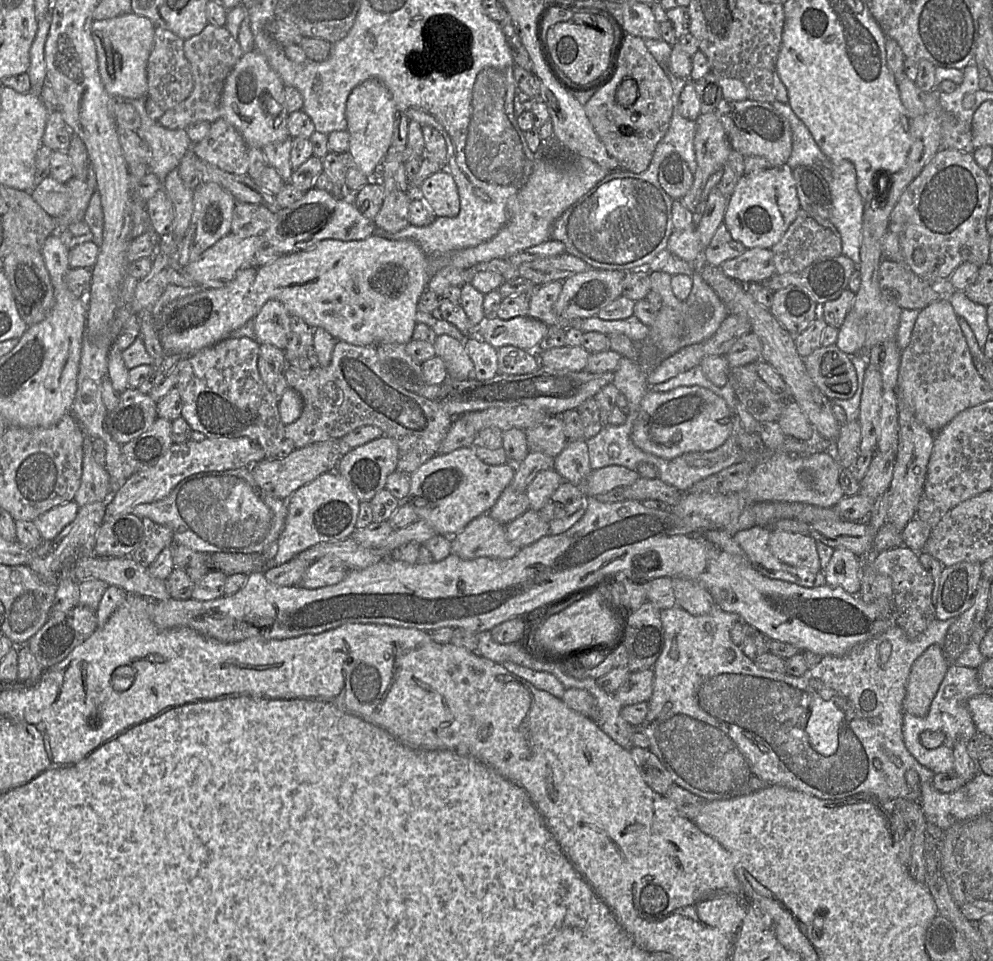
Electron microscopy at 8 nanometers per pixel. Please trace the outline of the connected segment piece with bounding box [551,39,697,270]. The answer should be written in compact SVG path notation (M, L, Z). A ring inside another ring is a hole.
M645 39L645 45L666 72L673 88L675 109L667 133L656 146L644 172L633 173L623 169L611 171L567 208L554 222L551 230L551 239L562 242L567 254L582 259L594 269L631 270L646 267L661 251L667 249L669 237L675 230L672 221L674 200L658 180L660 165L665 158L677 153L693 174L697 169L694 149L696 122L684 118L678 110L679 96L688 80L669 71L668 62L673 45L663 39Z

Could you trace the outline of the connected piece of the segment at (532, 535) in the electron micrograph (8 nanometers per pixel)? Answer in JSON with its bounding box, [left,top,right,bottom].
[505,510,549,548]

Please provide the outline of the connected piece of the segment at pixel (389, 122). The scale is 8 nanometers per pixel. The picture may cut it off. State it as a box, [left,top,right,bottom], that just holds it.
[345,78,398,177]

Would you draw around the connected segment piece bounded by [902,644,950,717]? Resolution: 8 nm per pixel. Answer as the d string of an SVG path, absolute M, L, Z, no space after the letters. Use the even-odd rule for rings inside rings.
M937 644L929 646L912 664L906 685L906 694L902 705L904 713L923 717L929 712L933 698L935 697L950 663L945 659L943 647Z

